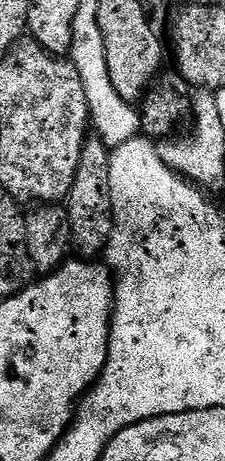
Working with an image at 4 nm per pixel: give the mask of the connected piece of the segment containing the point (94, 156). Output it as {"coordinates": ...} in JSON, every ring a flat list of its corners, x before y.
{"coordinates":[[89,138,83,143,81,162,77,166,77,174,73,178,73,186,65,201,71,242,76,252,83,258,95,258,106,249,111,241,113,230,113,202,109,190,109,166,112,149,98,138]]}

